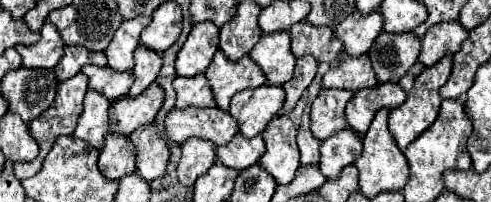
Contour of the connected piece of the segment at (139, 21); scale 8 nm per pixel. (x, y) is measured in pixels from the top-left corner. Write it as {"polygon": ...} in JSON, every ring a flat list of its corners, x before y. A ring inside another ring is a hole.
{"polygon":[[137,16,133,20,123,20,123,24,117,28,111,44,105,50,109,68,119,72,133,68,133,52,139,46,139,34,149,24,149,20,151,16]]}

